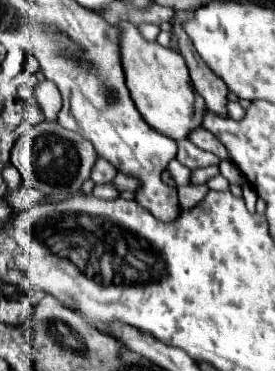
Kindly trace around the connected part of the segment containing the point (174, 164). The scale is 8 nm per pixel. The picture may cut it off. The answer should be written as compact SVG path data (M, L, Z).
M172 159L170 163L168 163L168 171L172 173L172 177L174 177L174 181L178 183L178 185L188 185L190 181L188 181L188 167L184 167L178 159Z

